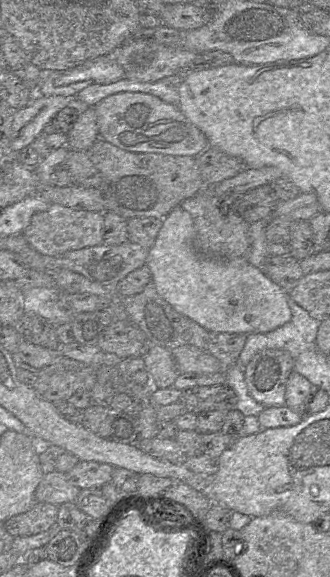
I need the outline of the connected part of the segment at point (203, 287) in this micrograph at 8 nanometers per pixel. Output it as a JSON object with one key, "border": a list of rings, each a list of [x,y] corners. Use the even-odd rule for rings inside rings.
{"border":[[[181,207],[172,209],[172,211],[170,211],[163,218],[163,225],[157,235],[154,245],[150,249],[148,249],[147,258],[145,262],[145,265],[149,268],[151,272],[152,282],[154,283],[157,292],[178,313],[192,319],[206,330],[222,333],[244,333],[244,334],[266,333],[290,321],[292,313],[287,302],[288,292],[286,293],[285,290],[283,290],[276,282],[271,280],[266,274],[263,273],[262,270],[253,266],[245,257],[224,259],[200,254],[194,247],[194,238],[195,238],[195,225],[190,213],[185,211]]]}

